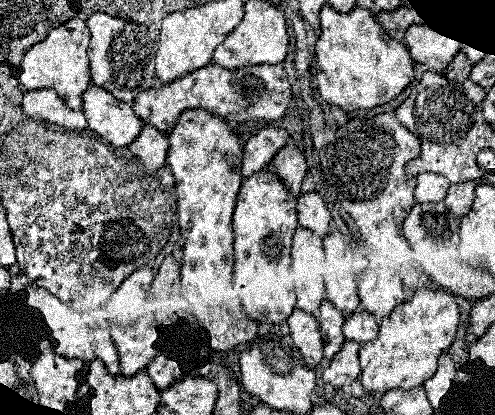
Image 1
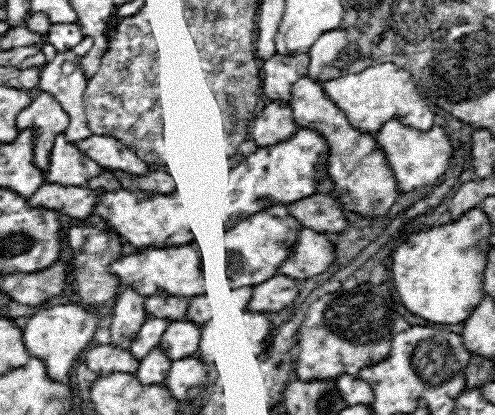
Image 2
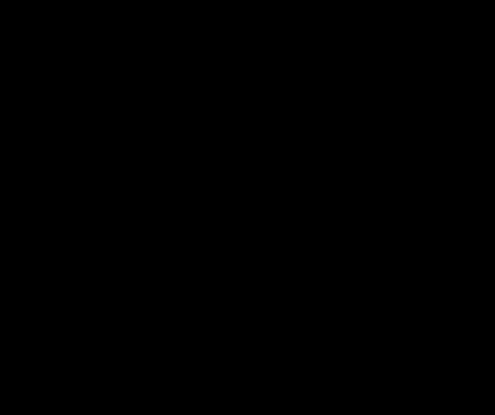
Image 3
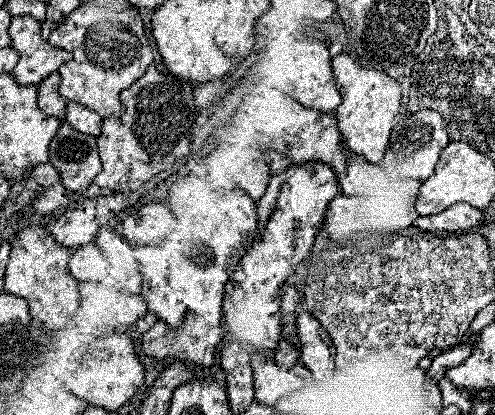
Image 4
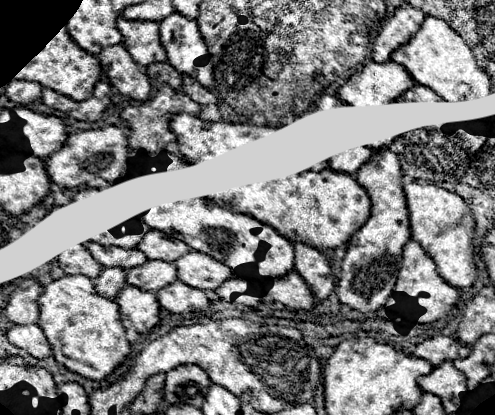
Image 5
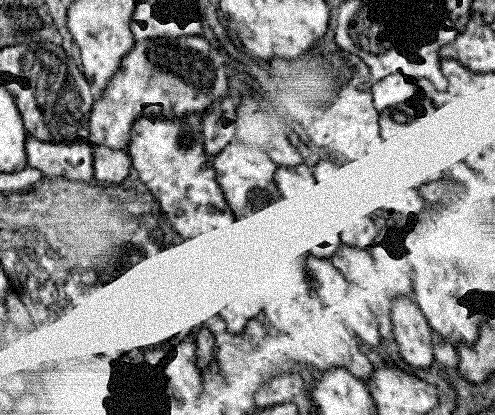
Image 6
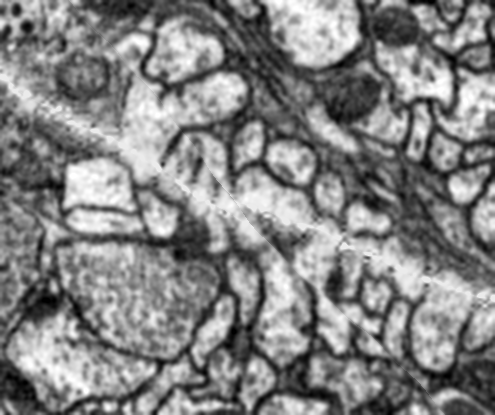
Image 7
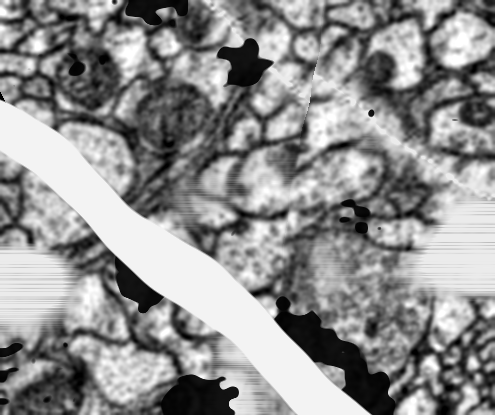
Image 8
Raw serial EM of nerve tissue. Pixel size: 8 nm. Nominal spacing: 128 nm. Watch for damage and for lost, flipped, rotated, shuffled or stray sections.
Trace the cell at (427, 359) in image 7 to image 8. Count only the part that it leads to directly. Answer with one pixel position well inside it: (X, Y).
(318, 0)

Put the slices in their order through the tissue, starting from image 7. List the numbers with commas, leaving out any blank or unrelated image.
7, 2, 4, 8, 1, 5, 6

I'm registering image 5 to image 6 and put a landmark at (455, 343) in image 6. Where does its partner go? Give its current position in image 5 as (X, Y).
(53, 290)

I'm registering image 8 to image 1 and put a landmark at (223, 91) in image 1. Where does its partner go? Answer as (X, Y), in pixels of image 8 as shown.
(147, 319)

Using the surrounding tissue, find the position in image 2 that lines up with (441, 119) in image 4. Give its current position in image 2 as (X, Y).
(372, 18)

